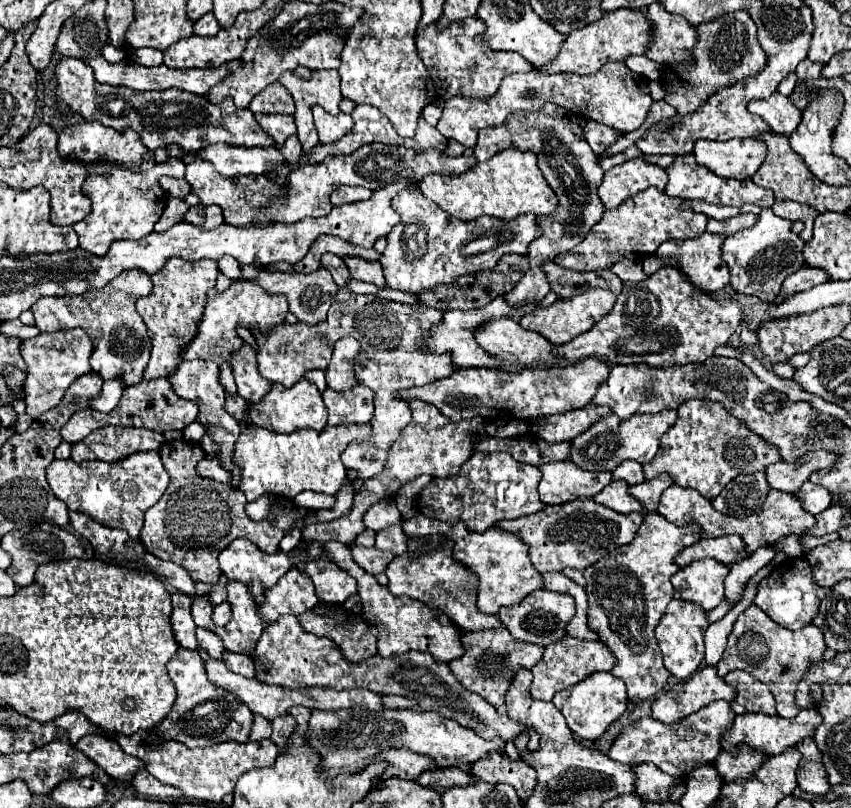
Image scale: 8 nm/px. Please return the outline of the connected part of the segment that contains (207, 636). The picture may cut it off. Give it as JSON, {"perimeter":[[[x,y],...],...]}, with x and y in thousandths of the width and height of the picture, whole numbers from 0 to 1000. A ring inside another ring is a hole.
{"perimeter":[[[231,777],[231,792],[234,792],[234,800],[241,800],[241,804],[250,809],[250,814],[260,814],[260,804],[264,804],[264,800],[255,785]]]}

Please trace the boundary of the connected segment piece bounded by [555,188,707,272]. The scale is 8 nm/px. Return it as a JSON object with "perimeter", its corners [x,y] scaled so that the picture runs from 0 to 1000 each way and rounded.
{"perimeter":[[[760,233],[739,245],[734,252],[720,260],[711,260],[709,270],[697,280],[687,300],[683,300],[680,304],[664,314],[652,317],[652,324],[662,332],[680,337],[706,334],[718,332],[723,324],[732,319],[753,324],[760,317],[770,314],[772,307],[784,297],[805,297],[824,292],[828,287],[831,270],[814,260],[798,260],[798,255],[800,255],[798,245],[786,245],[781,238],[774,238],[772,233]]]}

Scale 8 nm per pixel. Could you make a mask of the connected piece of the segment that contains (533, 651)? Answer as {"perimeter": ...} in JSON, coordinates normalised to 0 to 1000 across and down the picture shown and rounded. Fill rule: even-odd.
{"perimeter":[[[589,775],[589,780],[584,780],[584,785],[579,785],[579,780],[565,780],[565,782],[544,782],[544,800],[546,800],[546,809],[532,819],[528,819],[535,839],[553,856],[565,859],[565,864],[570,864],[577,874],[589,874],[593,869],[593,854],[598,851],[598,844],[603,842],[603,834],[608,832],[608,824],[622,824],[626,827],[636,812],[638,812],[638,802],[631,797],[603,797],[603,787],[593,780],[593,775]]]}

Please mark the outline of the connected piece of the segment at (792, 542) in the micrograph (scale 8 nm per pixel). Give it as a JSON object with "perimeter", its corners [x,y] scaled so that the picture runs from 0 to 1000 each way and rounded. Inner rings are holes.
{"perimeter":[[[937,661],[920,663],[920,666],[915,666],[908,676],[915,676],[915,681],[918,681],[918,678],[922,678],[922,683],[925,683],[925,688],[927,688],[927,691],[929,691],[929,688],[941,688],[941,686],[944,686],[941,673],[939,673],[939,663],[937,663]]]}

